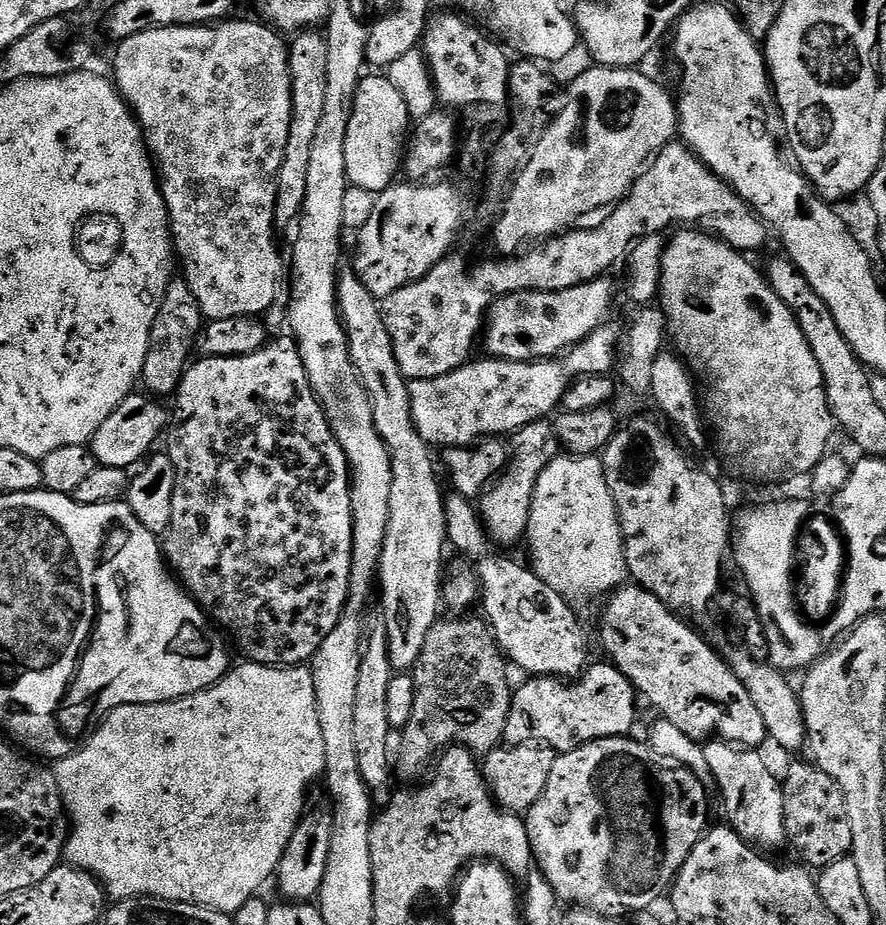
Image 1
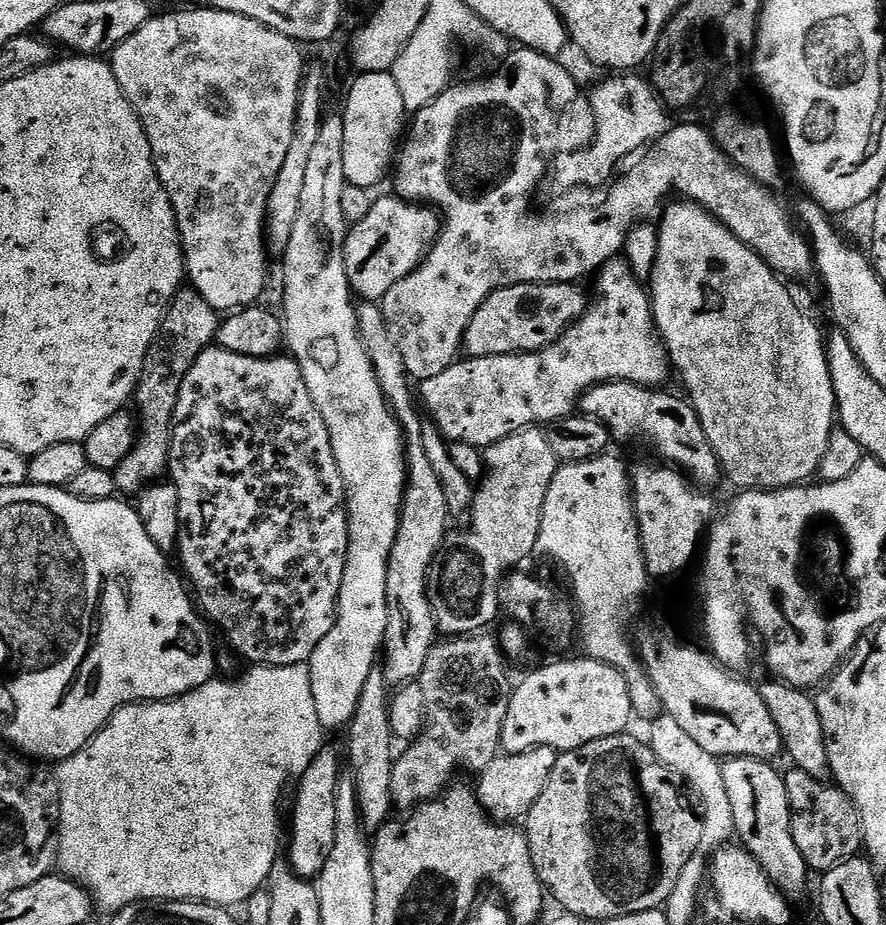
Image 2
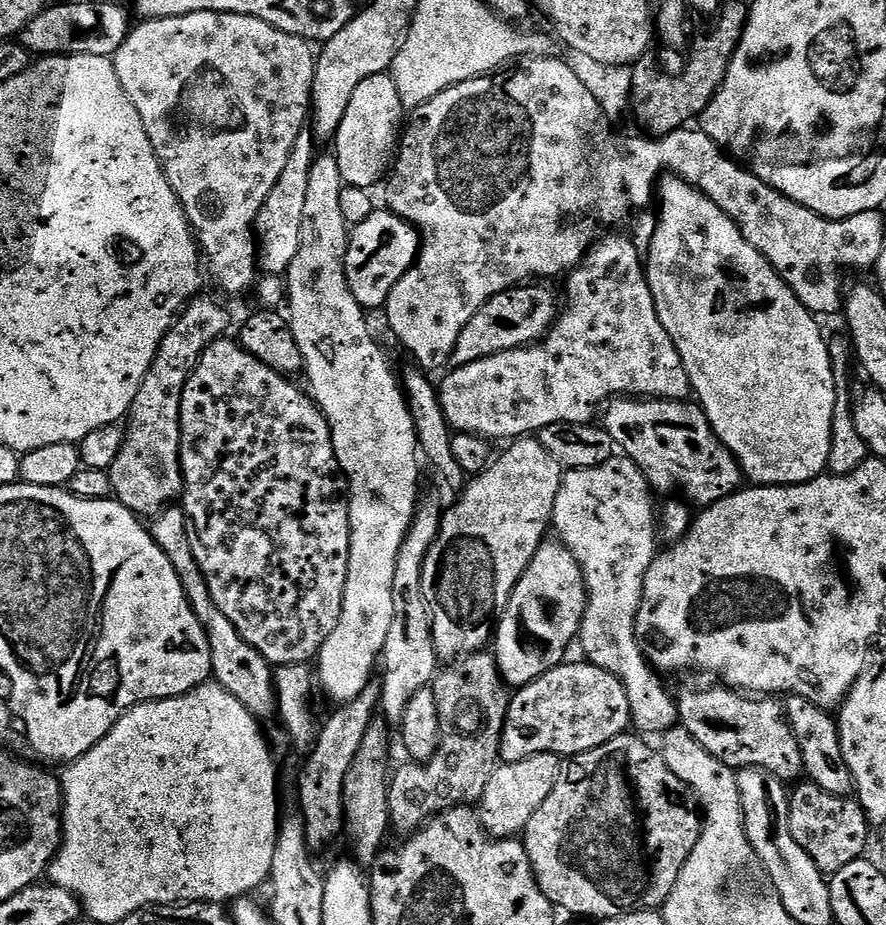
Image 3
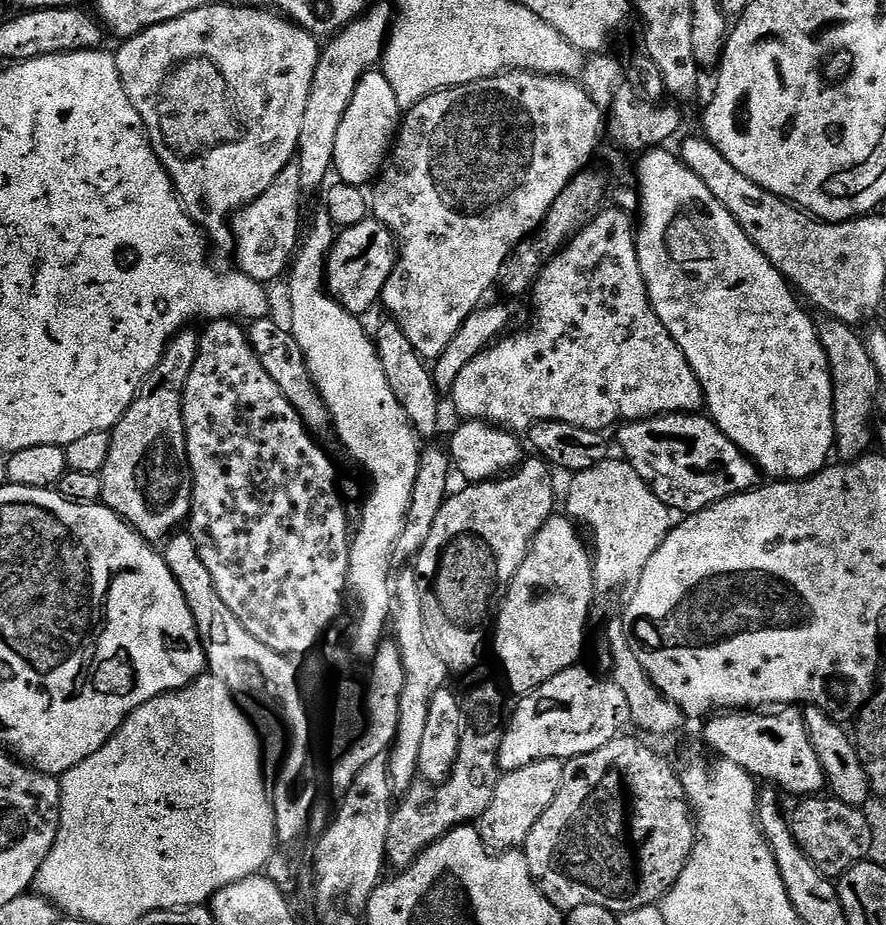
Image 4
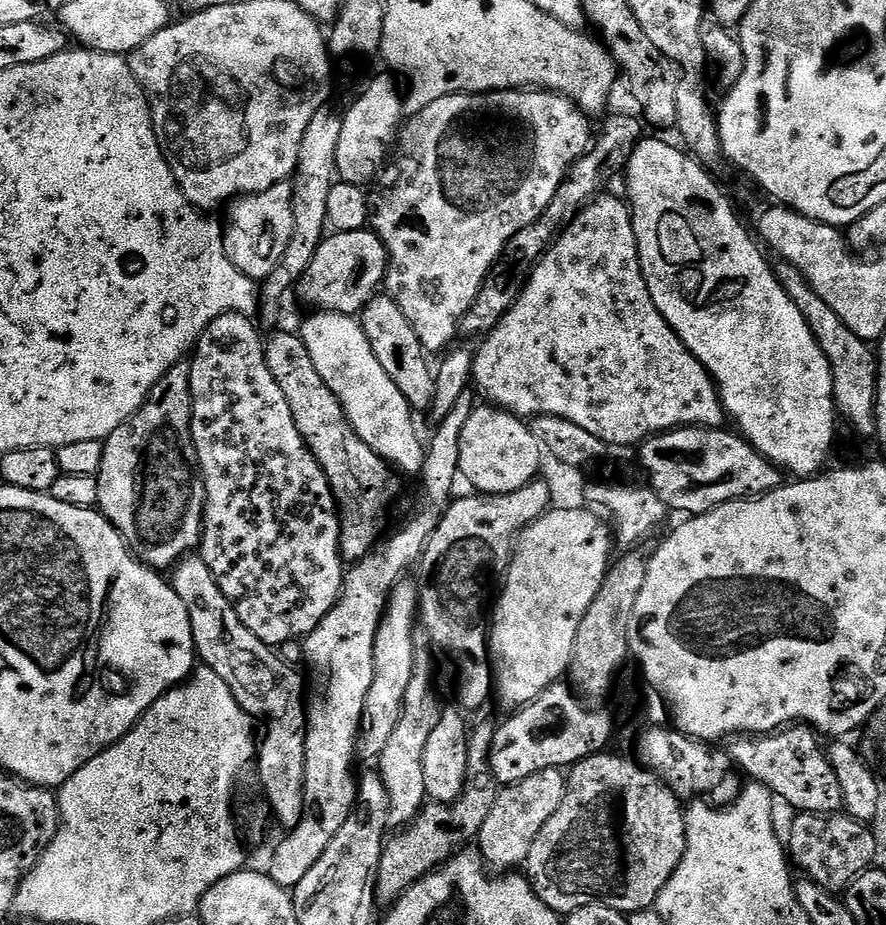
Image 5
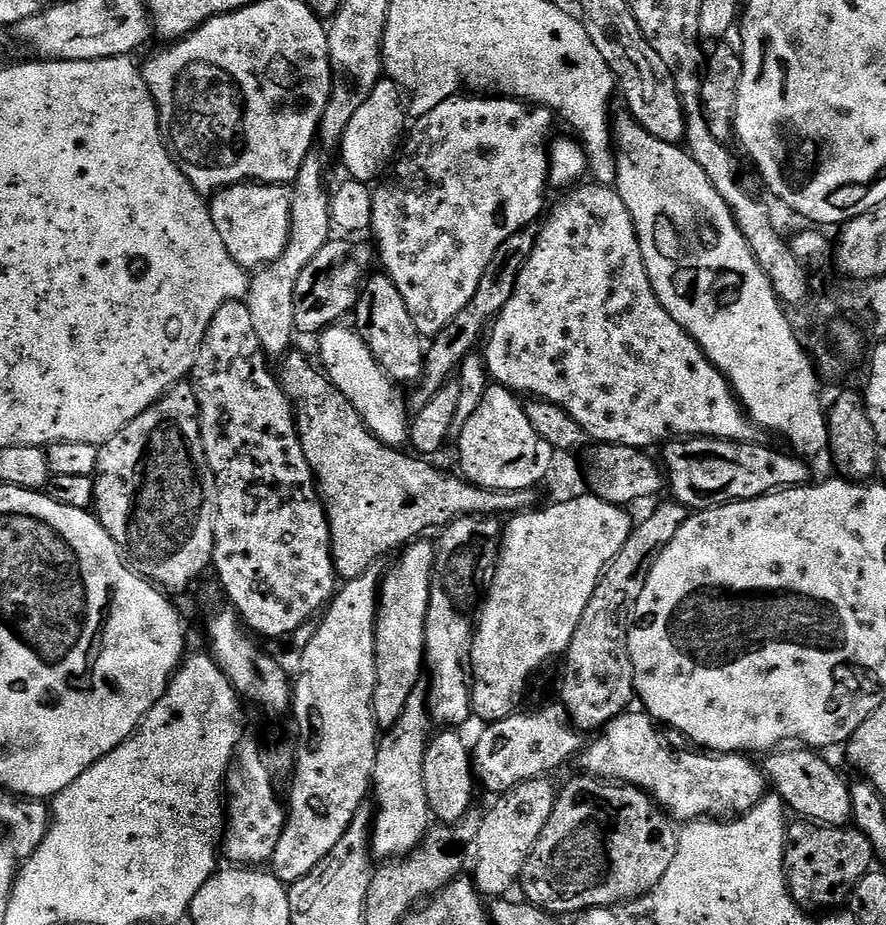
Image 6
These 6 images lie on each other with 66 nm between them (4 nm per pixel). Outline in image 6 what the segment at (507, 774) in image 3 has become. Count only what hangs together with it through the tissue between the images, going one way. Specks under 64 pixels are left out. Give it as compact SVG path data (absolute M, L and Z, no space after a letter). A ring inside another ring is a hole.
M541 778L522 782L518 787L503 793L497 799L500 801L488 813L483 813L474 849L474 883L481 897L504 898L512 887L515 889L519 885L526 862L542 830L546 830L546 822L550 822L550 814L554 814L558 792L555 787L552 789L550 781Z

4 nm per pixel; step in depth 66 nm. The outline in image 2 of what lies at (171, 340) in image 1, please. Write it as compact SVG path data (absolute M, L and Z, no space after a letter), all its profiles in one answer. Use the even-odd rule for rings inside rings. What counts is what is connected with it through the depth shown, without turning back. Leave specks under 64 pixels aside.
M191 286L181 287L173 298L171 306L166 309L164 322L160 325L160 335L152 343L152 349L146 354L146 362L140 375L140 384L134 393L135 403L140 403L136 445L114 470L116 487L121 493L139 493L145 486L157 483L163 477L160 475L165 475L168 472L168 462L172 451L172 425L176 418L176 403L180 397L182 382L186 378L186 374L190 374L190 366L194 366L196 359L208 348L213 347L216 332L220 329L221 319L221 313L216 312L214 306L210 306L210 302L206 302L206 298L202 298L202 294L198 294Z

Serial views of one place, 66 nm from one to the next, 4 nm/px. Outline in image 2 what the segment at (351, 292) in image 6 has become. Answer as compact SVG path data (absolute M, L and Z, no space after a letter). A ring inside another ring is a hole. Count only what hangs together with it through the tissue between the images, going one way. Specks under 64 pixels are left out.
M395 194L384 196L373 203L370 214L362 222L351 225L348 241L344 244L344 261L348 284L364 302L383 301L384 295L398 282L424 263L440 237L442 220L431 207L401 200Z

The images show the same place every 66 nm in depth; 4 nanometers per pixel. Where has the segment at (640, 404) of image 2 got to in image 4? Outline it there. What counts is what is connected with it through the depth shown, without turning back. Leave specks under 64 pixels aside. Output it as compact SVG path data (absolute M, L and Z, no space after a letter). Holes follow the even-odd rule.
M677 412L675 416L624 422L616 434L624 451L623 459L634 466L638 478L676 514L701 512L726 498L751 492L762 480L753 460L704 414Z

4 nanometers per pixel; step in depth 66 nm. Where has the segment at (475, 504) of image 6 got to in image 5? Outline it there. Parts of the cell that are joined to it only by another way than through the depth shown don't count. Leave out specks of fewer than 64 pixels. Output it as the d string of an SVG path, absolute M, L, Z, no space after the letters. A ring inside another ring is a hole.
M295 331L276 332L272 337L267 337L264 357L270 374L274 374L274 382L278 382L278 387L286 397L286 403L290 406L290 414L294 414L294 426L298 426L298 434L302 434L310 454L314 454L318 466L322 466L330 482L330 490L336 499L336 507L340 514L340 557L345 562L357 562L381 543L380 535L383 534L384 523L388 520L388 507L400 496L399 478L401 477L393 471L388 461L374 454L374 450L370 450L358 438L358 434L346 418L342 402L338 402L330 386L326 386L318 370L314 370L314 358L310 358L310 350L306 350L304 339L299 334Z

